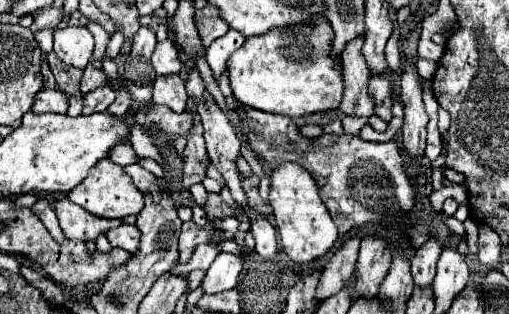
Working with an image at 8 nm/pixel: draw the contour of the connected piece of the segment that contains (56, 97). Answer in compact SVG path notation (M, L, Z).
M53 88L53 90L41 90L35 96L35 104L31 108L35 114L45 114L45 112L57 112L57 114L65 114L67 112L67 96Z

